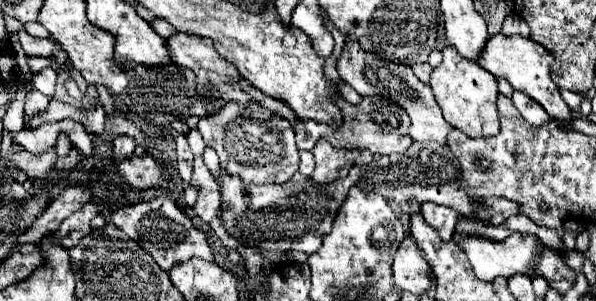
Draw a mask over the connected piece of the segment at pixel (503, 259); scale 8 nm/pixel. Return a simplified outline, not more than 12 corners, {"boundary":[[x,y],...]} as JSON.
{"boundary":[[453,233],[481,281],[527,273],[537,237]]}

